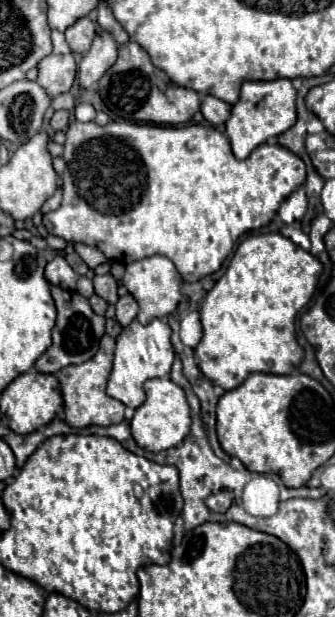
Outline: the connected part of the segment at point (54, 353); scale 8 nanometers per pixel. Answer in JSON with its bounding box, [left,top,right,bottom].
[35,286,105,374]

